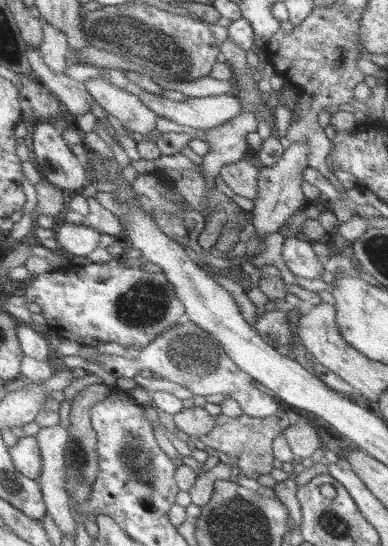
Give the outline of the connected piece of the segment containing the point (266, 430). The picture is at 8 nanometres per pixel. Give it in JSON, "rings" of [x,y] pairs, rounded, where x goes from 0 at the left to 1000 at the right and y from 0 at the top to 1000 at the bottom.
{"rings":[[[737,747],[719,749],[706,760],[683,766],[657,766],[619,758],[613,764],[593,764],[567,758],[554,764],[552,782],[526,800],[510,800],[503,808],[518,819],[546,819],[557,826],[582,830],[588,837],[613,852],[624,870],[639,877],[665,877],[670,870],[691,870],[704,859],[706,848],[701,813],[750,777],[740,762]]]}

